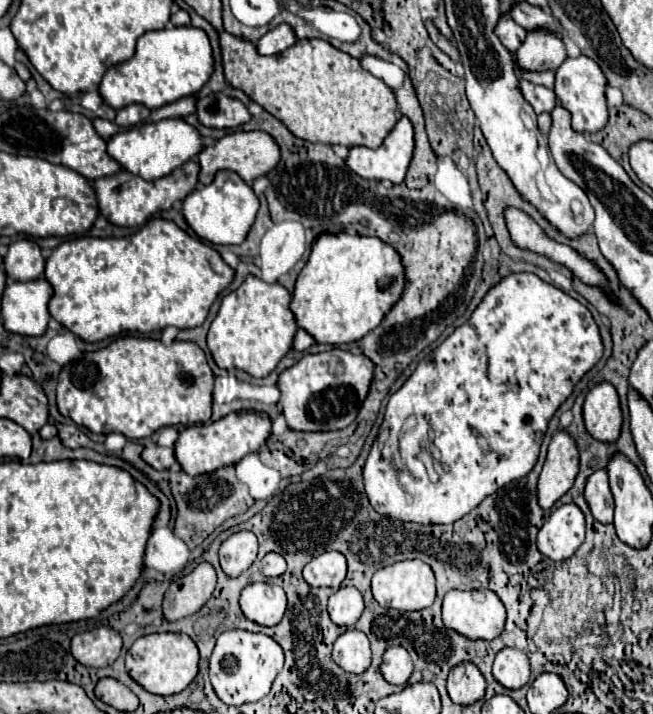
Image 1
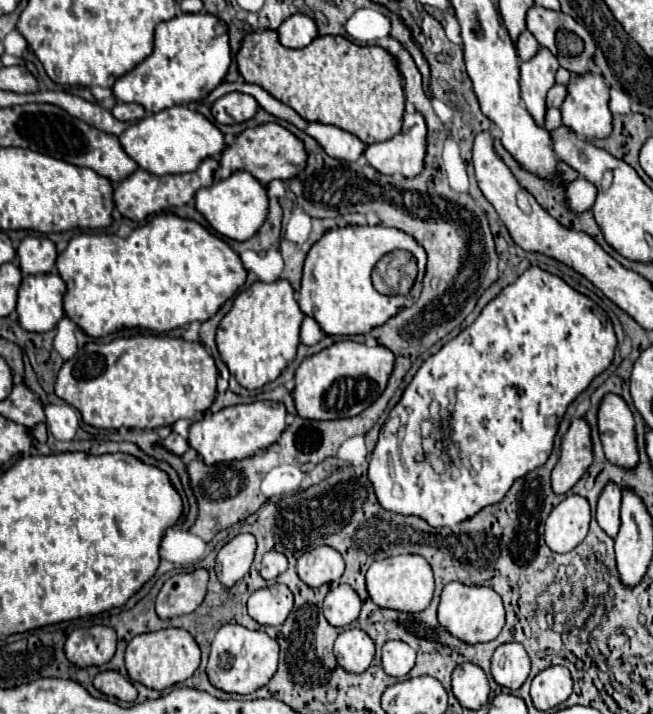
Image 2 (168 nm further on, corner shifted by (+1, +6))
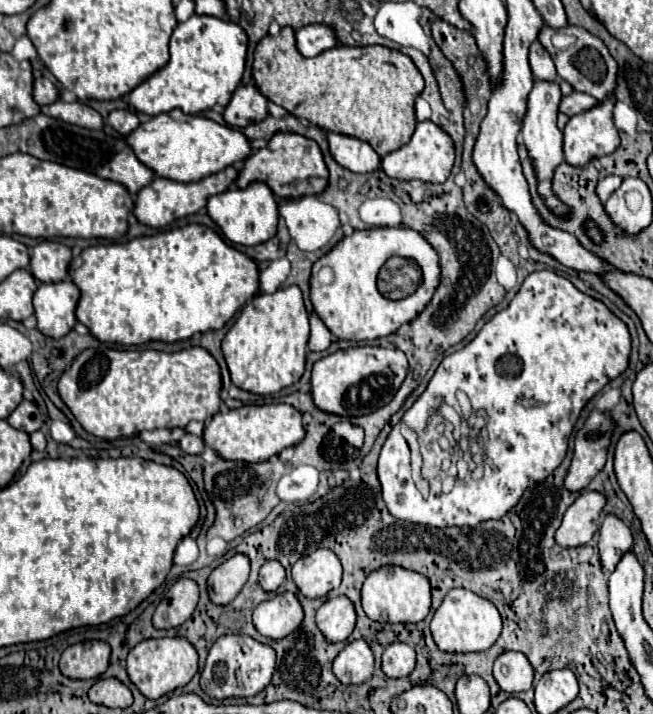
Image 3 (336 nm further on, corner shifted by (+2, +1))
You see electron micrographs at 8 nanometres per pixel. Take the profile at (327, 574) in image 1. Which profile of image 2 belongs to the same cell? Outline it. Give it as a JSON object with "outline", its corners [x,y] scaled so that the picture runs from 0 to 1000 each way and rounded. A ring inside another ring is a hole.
{"outline":[[[487,766],[456,783],[456,805],[475,822],[515,817],[527,803],[524,777],[505,766]]]}

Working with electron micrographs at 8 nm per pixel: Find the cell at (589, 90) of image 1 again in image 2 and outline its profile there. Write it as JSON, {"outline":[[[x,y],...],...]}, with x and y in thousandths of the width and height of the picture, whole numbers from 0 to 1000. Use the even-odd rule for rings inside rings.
{"outline":[[[897,99],[891,105],[876,105],[870,122],[870,133],[858,150],[861,155],[861,172],[873,178],[882,189],[894,195],[925,195],[937,183],[937,158],[931,153],[931,122],[925,116],[925,108],[913,99]]]}

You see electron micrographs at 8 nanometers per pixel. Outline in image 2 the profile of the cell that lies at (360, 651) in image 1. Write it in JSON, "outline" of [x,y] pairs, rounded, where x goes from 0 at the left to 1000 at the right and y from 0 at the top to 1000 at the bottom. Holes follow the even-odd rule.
{"outline":[[[530,881],[511,901],[511,917],[530,940],[554,943],[573,923],[573,901],[554,881]]]}

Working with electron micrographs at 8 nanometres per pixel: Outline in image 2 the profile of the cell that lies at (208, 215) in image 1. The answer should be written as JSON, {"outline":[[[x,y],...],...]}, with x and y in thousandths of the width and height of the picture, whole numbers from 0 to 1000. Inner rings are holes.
{"outline":[[[358,239],[349,251],[303,265],[297,282],[303,298],[309,298],[309,304],[325,315],[325,321],[358,338],[383,335],[395,324],[395,315],[401,315],[401,310],[407,307],[410,293],[410,276],[404,259],[389,254],[389,248],[383,248],[383,242],[377,239]]]}

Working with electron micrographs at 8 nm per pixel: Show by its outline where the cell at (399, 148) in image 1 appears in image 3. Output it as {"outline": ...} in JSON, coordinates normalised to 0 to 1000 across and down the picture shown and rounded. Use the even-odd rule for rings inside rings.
{"outline":[[[660,168],[654,171],[642,171],[636,179],[636,188],[629,193],[626,202],[614,204],[611,210],[593,216],[583,224],[583,235],[590,244],[596,244],[599,249],[608,252],[632,252],[632,249],[645,249],[651,255],[669,255],[678,258],[694,235],[697,227],[697,207],[694,207],[694,196],[691,190],[669,174],[663,174]]]}

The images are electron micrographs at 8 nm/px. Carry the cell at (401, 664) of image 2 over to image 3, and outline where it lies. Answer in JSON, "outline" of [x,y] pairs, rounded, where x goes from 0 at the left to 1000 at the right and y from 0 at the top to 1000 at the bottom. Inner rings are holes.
{"outline":[[[602,899],[587,913],[587,941],[596,950],[626,947],[636,936],[636,910],[626,902]]]}

